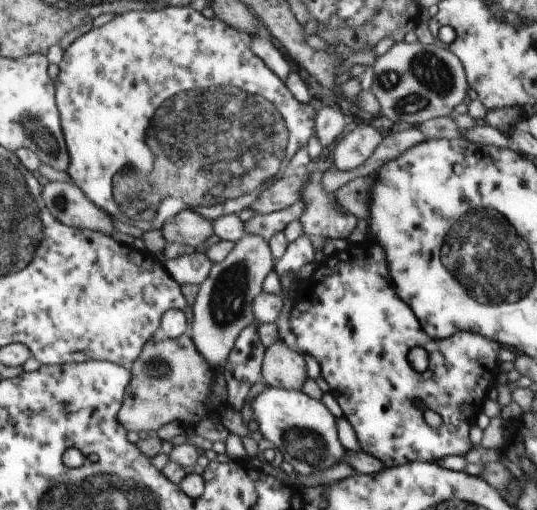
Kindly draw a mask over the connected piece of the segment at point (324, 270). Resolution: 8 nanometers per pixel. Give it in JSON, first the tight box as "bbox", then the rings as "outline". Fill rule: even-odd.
{"bbox":[289,238,500,468],"outline":[[[368,238],[360,243],[348,245],[343,251],[334,251],[328,257],[316,260],[316,266],[312,274],[298,281],[297,290],[294,293],[295,297],[289,312],[289,329],[295,336],[295,341],[292,343],[294,347],[292,348],[301,355],[308,355],[315,359],[319,367],[319,375],[328,385],[329,394],[339,405],[343,418],[351,425],[351,429],[356,435],[356,439],[358,439],[358,447],[362,452],[378,459],[384,465],[384,468],[402,465],[404,462],[436,462],[446,456],[463,456],[468,451],[468,419],[470,419],[470,425],[472,425],[474,417],[481,412],[480,409],[486,399],[487,392],[495,387],[496,378],[500,373],[496,358],[496,351],[498,351],[500,345],[495,341],[490,341],[490,339],[484,339],[480,334],[469,331],[456,332],[452,336],[445,339],[436,339],[436,341],[426,337],[424,331],[420,329],[414,313],[410,311],[410,307],[398,299],[394,289],[388,289],[388,285],[392,285],[392,281],[390,281],[390,275],[386,271],[388,271],[388,267],[386,267],[386,259],[384,259],[382,249]],[[410,347],[422,347],[427,353],[428,366],[422,373],[414,371],[406,361],[406,353],[408,353]],[[426,409],[438,413],[440,419],[442,419],[442,423],[438,427],[429,427],[424,422],[422,411]]]}

